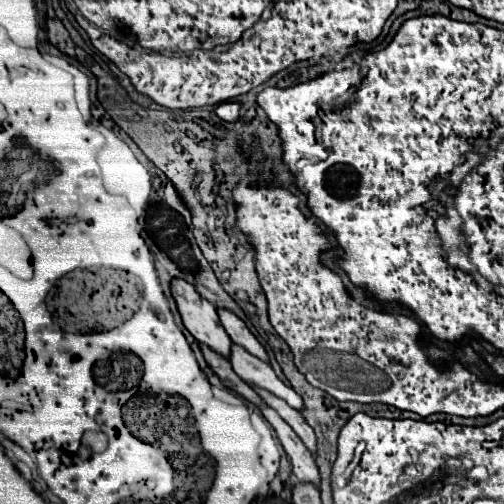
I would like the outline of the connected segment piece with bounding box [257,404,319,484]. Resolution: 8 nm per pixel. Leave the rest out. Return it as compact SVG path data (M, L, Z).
M267 404L257 406L261 410L261 414L265 416L265 420L273 426L283 450L287 452L291 466L293 466L293 474L297 476L299 482L315 482L319 484L319 470L317 464L313 460L313 454L305 448L305 444L301 442L301 438L291 430L291 426Z

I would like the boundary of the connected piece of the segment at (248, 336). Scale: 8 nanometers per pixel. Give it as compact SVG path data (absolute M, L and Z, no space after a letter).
M217 308L217 314L219 314L219 320L221 320L221 326L225 328L225 332L229 334L229 338L237 344L241 344L247 352L251 352L253 356L261 358L267 362L267 352L265 348L259 344L259 340L249 332L249 328L245 326L245 322L241 318L237 318L231 310L221 310Z

